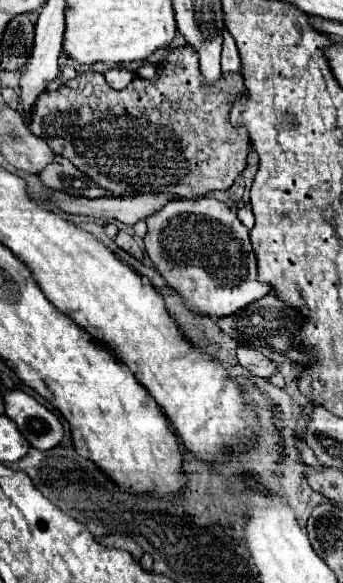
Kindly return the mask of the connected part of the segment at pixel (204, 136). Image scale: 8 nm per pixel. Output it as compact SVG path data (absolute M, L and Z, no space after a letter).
M179 46L167 54L153 80L135 78L125 90L113 90L103 74L87 70L77 76L79 84L69 80L55 92L43 92L37 98L29 130L47 140L55 154L71 160L81 172L93 178L99 186L119 194L171 192L179 198L201 198L213 190L227 190L247 166L249 136L245 128L235 128L229 122L229 110L235 98L243 94L241 74L223 74L219 82L205 84L199 70L199 56L191 46Z

